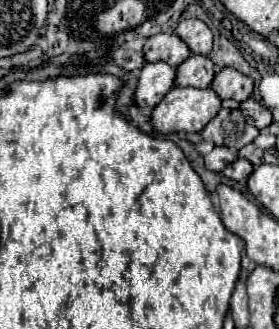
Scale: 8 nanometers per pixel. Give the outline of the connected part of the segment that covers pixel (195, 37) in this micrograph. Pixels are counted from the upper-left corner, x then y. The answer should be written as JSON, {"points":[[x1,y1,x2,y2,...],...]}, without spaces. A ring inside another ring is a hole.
{"points":[[198,18,182,20,176,28,176,34,190,46,192,54,208,54,212,50,212,32]]}

